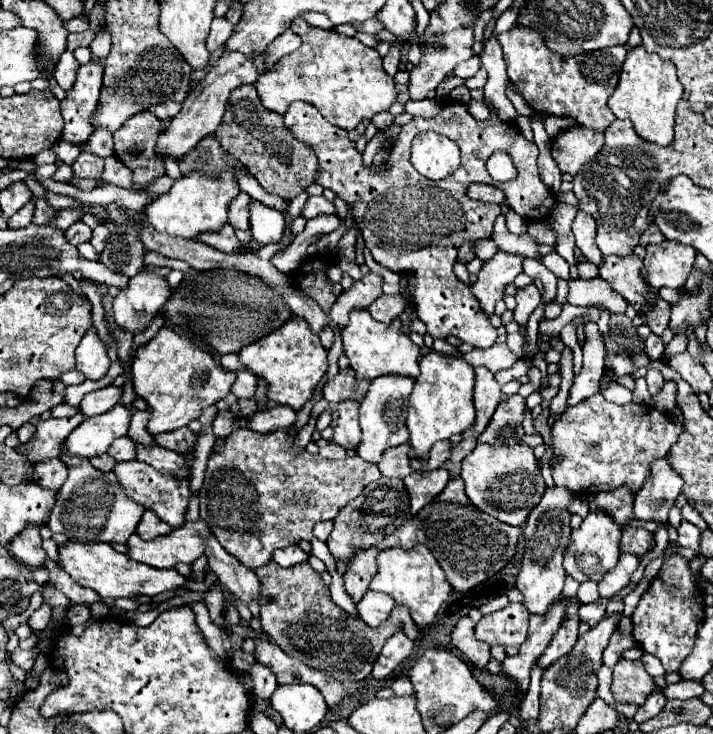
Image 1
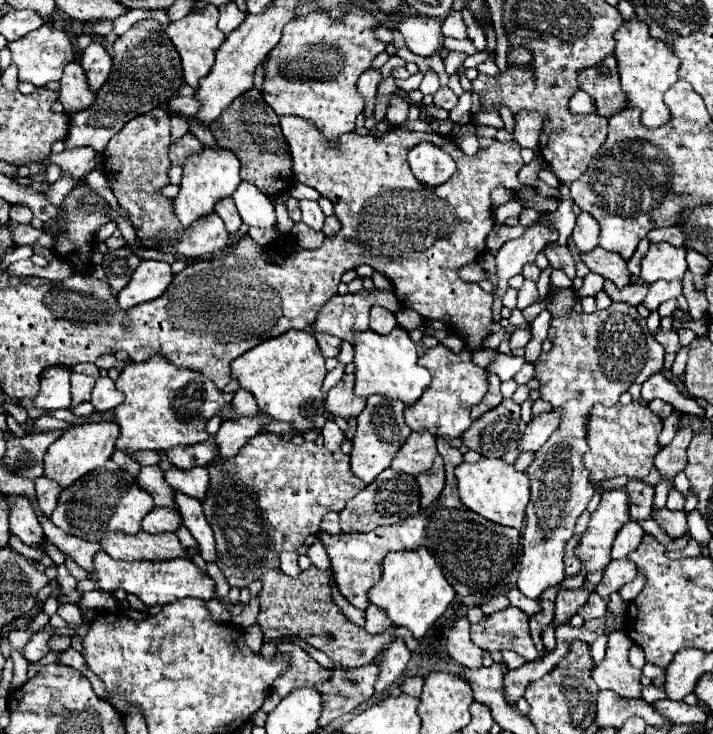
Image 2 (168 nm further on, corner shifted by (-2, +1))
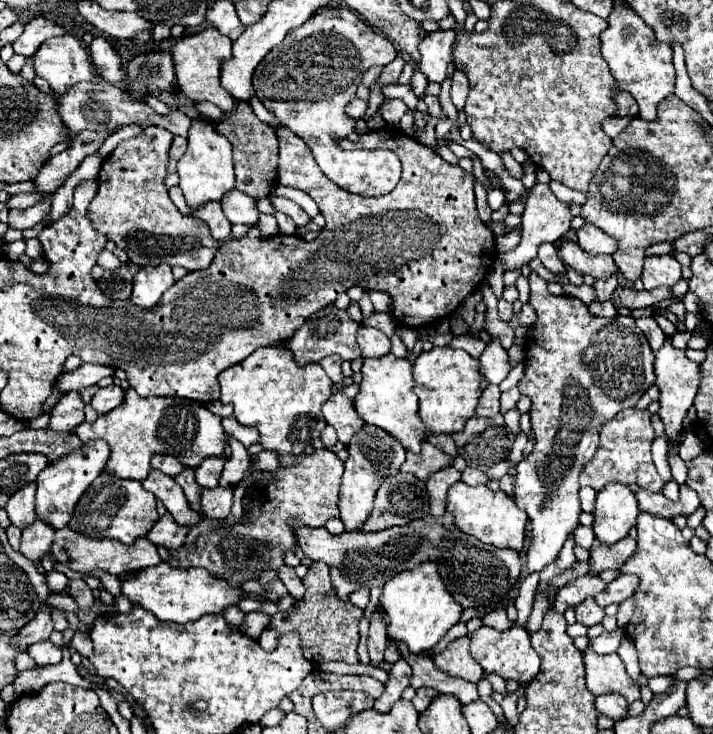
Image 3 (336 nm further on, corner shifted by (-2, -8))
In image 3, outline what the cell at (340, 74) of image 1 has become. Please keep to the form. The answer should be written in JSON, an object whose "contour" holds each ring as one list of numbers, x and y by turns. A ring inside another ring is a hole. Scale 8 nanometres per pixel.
{"contour":[[328,5,320,13,312,15,304,25,292,29,286,39,262,59,252,77,254,93,264,103,264,107,276,115,280,125,294,131,312,149,316,163,330,181,356,195,384,195,390,193,390,189,394,189,400,181,400,161,396,154,388,149,344,150,340,149,338,143,356,127,356,121,352,117,346,117,344,109,354,99,364,71,374,65,388,65,394,57,396,47,388,37,382,37,380,33,370,29,370,25,366,25,366,21,362,21,348,7]]}

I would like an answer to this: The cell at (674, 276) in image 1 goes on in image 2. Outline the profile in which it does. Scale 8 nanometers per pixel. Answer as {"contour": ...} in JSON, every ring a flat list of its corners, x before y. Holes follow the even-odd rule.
{"contour":[[658,242,650,244,650,250,642,258,640,278,646,284,652,284,656,280,682,278,686,268,686,248,674,248,672,244]]}

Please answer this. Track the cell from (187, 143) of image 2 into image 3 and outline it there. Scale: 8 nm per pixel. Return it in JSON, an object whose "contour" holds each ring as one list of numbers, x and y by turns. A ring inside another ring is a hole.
{"contour":[[174,137,172,147,170,147,170,159,168,159,168,173,176,173,176,163,186,151,186,139,184,137]]}

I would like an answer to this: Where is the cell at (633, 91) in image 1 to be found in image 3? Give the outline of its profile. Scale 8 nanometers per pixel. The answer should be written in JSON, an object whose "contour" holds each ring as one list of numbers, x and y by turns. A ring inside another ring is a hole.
{"contour":[[614,7,608,17,608,29,602,33,602,57,610,65,610,73,618,85,632,93,640,105,640,119,656,121,656,105,674,93,676,71,672,65,672,49,666,43,656,43,654,29,648,27,630,7]]}

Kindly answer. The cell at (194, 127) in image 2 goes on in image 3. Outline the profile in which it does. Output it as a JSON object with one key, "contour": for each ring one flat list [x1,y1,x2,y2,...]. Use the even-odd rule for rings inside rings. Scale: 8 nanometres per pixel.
{"contour":[[98,81,98,83,82,83,82,85,72,85,60,99,58,99,58,115,62,117,62,123,70,129,72,135,80,133,82,129,92,129,92,131,100,131,100,129,118,129,124,125,158,125,168,129,174,135,180,137,188,137,192,119,188,119,184,113,180,111,172,111,168,115,158,115,150,105,140,103,140,101,130,101,128,93,124,93,122,89,114,87,112,83,106,81]]}

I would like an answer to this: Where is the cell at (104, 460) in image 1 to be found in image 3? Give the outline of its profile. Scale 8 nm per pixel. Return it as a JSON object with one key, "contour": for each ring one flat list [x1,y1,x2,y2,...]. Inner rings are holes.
{"contour":[[150,471,150,475,142,481,142,487,146,491,154,493,156,499,160,499,164,503,164,507,172,513,172,517,178,525,192,529,194,525,198,525,202,521,202,515,194,513,194,509,190,509,186,495,182,493,180,485,172,477,168,477,160,471]]}

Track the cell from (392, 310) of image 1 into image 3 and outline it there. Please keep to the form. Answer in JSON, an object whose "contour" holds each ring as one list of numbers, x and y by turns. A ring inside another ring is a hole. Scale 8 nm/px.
{"contour":[[362,327,358,331,358,345,362,357,382,357,390,351,390,339,376,327]]}

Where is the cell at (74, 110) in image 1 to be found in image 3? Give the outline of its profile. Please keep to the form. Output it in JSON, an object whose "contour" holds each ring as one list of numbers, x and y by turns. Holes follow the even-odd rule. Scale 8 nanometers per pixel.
{"contour":[[102,35,94,37,94,41,90,45,90,57,92,57,92,63,94,63,100,79,104,79,108,83,116,83,116,81,124,79,122,61,106,37,102,37]]}

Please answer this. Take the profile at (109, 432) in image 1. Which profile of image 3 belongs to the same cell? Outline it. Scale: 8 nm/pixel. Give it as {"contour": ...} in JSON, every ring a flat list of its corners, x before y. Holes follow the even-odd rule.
{"contour":[[88,441,78,449,78,453,70,453,70,457,64,457,62,461,52,461,42,469,38,475,38,491,36,491,36,515,50,523,54,529,62,529,68,525,76,501,82,497,82,493,88,489,88,485,102,473,102,465,106,465,106,457,110,455,110,449,106,441]]}

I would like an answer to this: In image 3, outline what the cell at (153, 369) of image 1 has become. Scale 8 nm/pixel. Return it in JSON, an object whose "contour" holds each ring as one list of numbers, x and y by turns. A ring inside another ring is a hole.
{"contour":[[126,389,124,401,118,409,112,409,112,413,98,417,94,423,80,423,74,433,82,439,84,443,90,439,106,439,110,445,110,459,106,463,106,471,114,473,120,479,146,479,150,473,150,459,156,453,164,455,174,455,182,465,186,467,198,467,206,457,212,455,222,455,224,453,224,427,222,427,222,417,214,415,202,405,200,401,190,401,190,399,180,399,180,397,138,397,134,389]]}

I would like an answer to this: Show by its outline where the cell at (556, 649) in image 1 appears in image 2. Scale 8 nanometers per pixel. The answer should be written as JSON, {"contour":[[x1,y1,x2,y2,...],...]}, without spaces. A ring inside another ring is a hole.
{"contour":[[580,586,576,590,566,590,562,588,556,596,556,602,554,602,554,626,558,624,566,624,570,620,572,614,576,614,576,610,586,604,588,596,590,596,590,588,586,586]]}

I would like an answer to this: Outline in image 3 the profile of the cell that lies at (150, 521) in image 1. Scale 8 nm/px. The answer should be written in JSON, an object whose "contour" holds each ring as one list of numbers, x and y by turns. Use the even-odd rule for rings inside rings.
{"contour":[[166,513,156,521,156,525,146,535,146,539,152,541,154,545,162,545,166,549,180,549,184,545,186,533,188,533,188,529,180,527,174,521,174,517,170,513]]}

